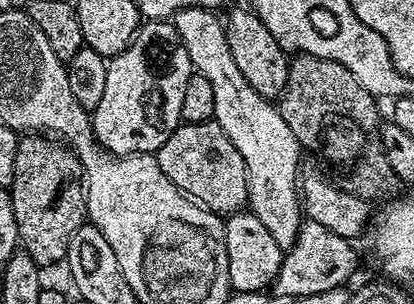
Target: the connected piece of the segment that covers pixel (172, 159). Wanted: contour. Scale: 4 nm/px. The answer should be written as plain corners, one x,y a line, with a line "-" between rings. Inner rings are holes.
186,122
178,126
175,132
171,132
171,136
167,136
167,144
157,150
155,157
159,168
163,168
171,184
178,186
193,201
201,203
214,214
228,216
246,209
249,200
247,168
243,164
243,156
239,156
235,144
231,144
231,140
225,135
223,128
219,128
217,122

